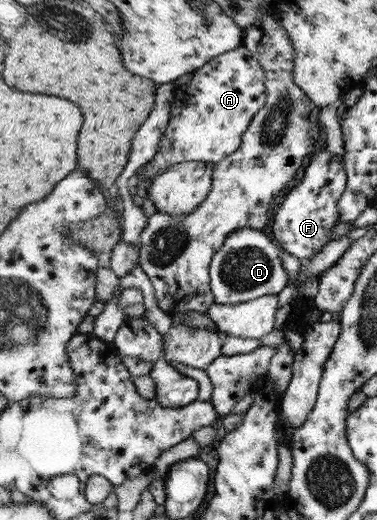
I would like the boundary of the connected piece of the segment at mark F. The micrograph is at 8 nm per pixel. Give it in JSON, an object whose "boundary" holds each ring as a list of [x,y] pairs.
{"boundary":[[[322,146],[314,152],[304,177],[301,184],[284,196],[281,207],[274,212],[273,223],[268,230],[284,251],[301,261],[309,261],[333,239],[330,235],[334,226],[340,222],[337,204],[346,189],[347,174],[343,162],[339,163],[338,158]]]}

